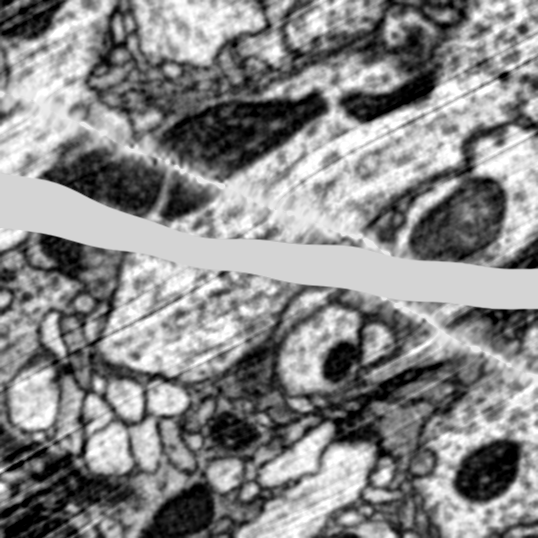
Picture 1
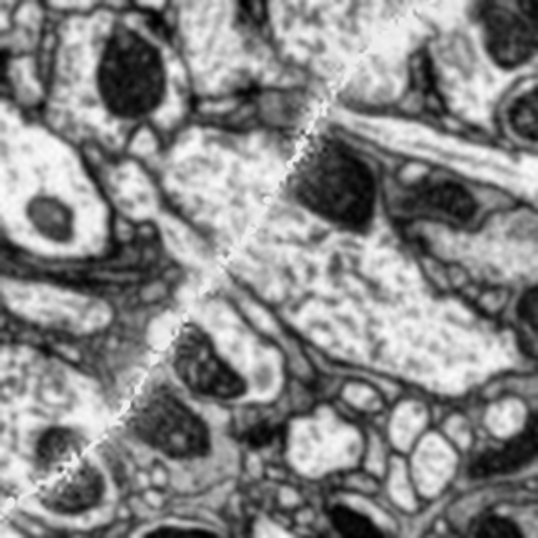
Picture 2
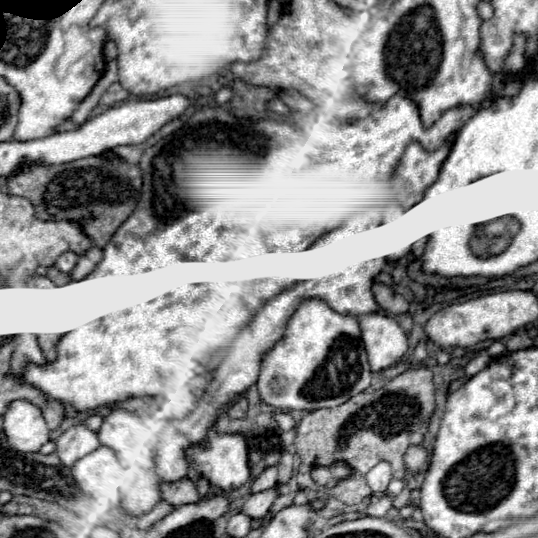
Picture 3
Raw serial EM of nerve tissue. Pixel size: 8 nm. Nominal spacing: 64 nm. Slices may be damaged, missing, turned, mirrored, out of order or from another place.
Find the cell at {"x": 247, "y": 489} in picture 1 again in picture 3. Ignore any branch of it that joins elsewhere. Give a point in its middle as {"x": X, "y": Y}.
{"x": 240, "y": 525}

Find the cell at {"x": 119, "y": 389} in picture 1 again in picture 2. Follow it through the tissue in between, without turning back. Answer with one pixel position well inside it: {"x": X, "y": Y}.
{"x": 406, "y": 419}

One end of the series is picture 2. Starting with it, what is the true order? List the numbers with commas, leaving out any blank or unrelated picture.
2, 3, 1

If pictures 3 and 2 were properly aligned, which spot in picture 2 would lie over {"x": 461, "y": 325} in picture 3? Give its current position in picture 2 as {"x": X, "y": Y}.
{"x": 88, "y": 316}

